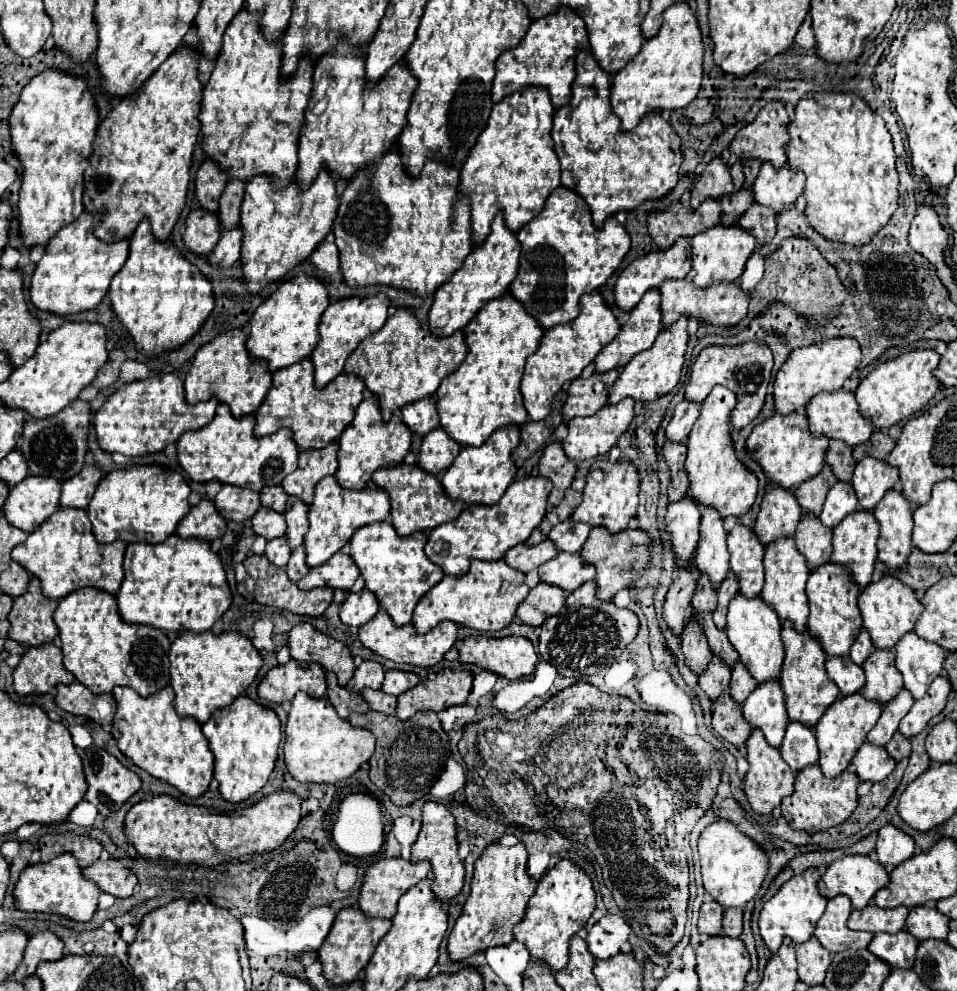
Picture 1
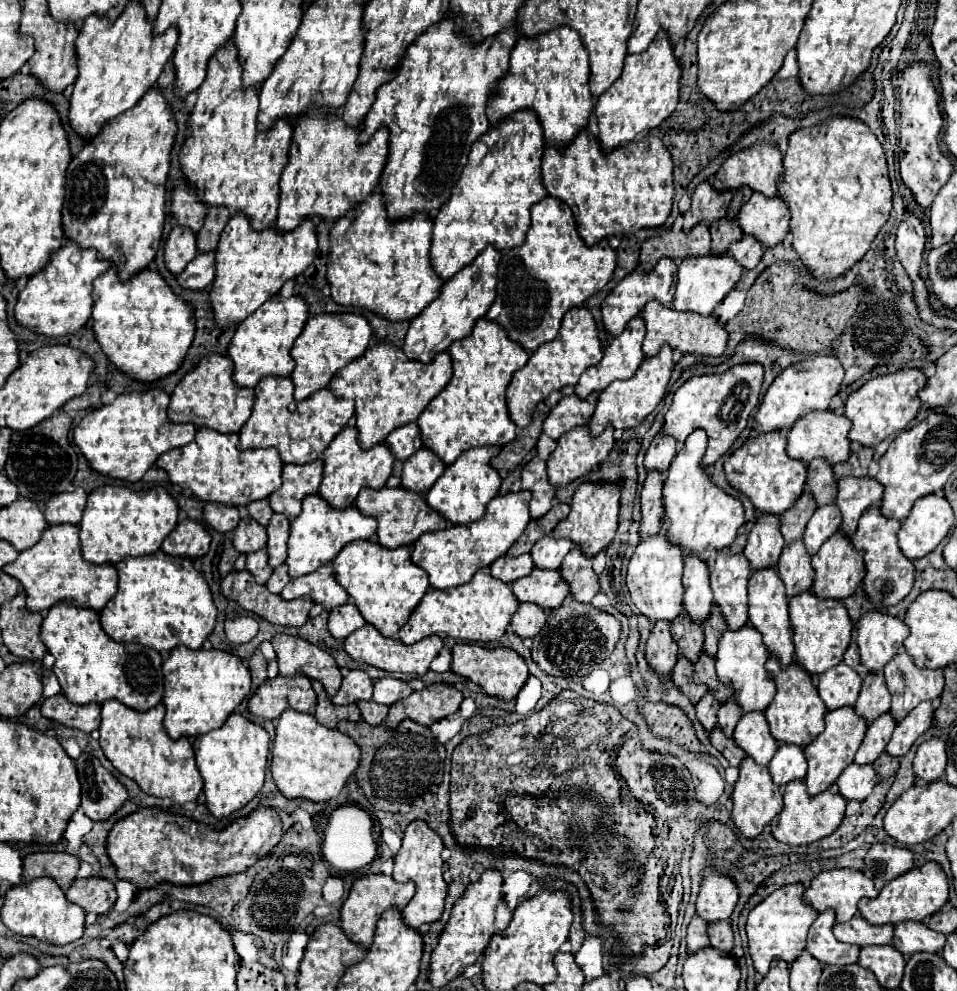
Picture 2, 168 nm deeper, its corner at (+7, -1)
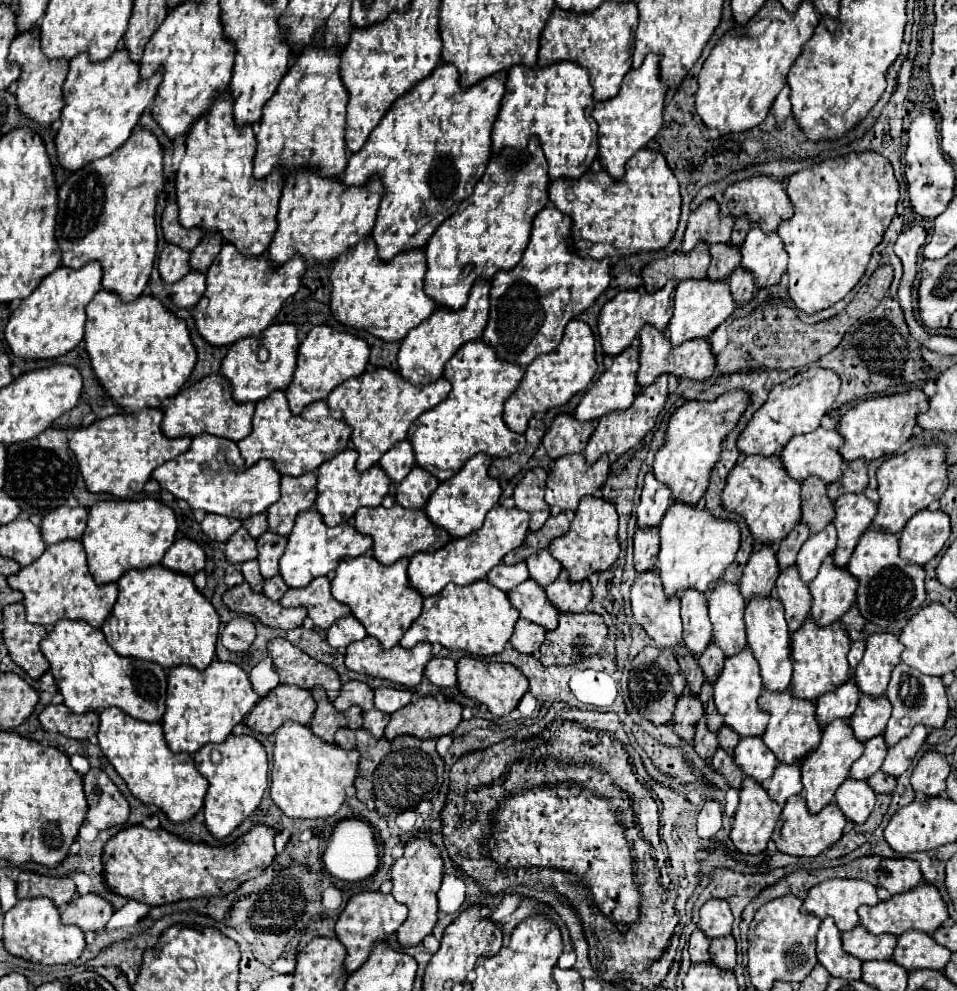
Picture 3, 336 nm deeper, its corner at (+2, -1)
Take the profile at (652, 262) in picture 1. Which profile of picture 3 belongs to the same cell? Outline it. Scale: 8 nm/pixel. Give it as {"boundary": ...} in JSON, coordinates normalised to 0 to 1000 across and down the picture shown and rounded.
{"boundary":[[[697,286],[684,298],[676,298],[668,294],[649,294],[645,296],[645,300],[634,304],[626,316],[626,326],[624,326],[630,358],[643,360],[649,354],[653,354],[661,346],[661,342],[668,338],[672,328],[682,328],[684,332],[695,334],[703,314],[703,294],[705,294],[705,286]]]}

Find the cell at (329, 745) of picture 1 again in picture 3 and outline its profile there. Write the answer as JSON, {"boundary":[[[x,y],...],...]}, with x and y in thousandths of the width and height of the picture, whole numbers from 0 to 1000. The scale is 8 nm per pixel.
{"boundary":[[[296,730],[287,740],[281,802],[283,802],[285,810],[300,824],[306,824],[306,826],[342,826],[342,824],[348,824],[356,816],[356,812],[363,804],[363,796],[371,790],[371,784],[375,780],[373,768],[375,768],[373,758],[361,758],[352,752],[335,750],[335,746],[331,746],[327,740],[323,740],[323,734],[319,734],[319,732]]]}

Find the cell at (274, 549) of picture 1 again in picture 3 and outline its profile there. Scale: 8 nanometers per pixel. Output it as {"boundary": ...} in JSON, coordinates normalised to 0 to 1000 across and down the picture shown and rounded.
{"boundary":[[[264,564],[264,566],[260,566],[260,568],[254,568],[254,570],[252,570],[252,578],[254,578],[256,586],[260,588],[260,592],[262,592],[266,598],[273,598],[273,592],[275,592],[277,584],[273,584],[269,566]]]}

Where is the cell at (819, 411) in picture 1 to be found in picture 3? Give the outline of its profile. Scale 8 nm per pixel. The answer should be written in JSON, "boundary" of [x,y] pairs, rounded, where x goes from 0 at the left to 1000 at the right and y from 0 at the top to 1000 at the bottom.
{"boundary":[[[854,431],[850,437],[829,441],[816,455],[816,467],[822,479],[835,487],[839,487],[843,481],[854,481],[860,487],[868,489],[879,483],[883,473],[883,465],[879,463],[879,459],[875,459],[875,451],[879,451],[879,439],[875,439],[873,433],[866,435],[866,433]]]}

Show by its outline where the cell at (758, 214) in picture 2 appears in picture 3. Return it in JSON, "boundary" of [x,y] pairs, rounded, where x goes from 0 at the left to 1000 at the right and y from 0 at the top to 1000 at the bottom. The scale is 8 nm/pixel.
{"boundary":[[[785,229],[778,245],[774,247],[774,269],[789,282],[789,292],[812,288],[822,271],[820,249],[816,249],[814,237],[795,237],[791,229]]]}

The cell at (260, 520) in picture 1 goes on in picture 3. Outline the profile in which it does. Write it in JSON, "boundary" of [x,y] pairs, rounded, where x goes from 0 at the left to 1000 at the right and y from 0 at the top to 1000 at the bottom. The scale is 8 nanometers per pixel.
{"boundary":[[[252,532],[250,536],[246,536],[241,540],[241,544],[237,546],[237,552],[235,552],[235,564],[243,570],[248,568],[256,568],[256,566],[262,566],[269,562],[269,552],[266,552],[266,546],[260,544],[260,540],[256,540],[256,534]]]}

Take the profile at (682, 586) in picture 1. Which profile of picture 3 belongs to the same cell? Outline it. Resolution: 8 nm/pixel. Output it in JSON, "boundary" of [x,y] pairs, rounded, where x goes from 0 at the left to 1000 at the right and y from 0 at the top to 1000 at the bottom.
{"boundary":[[[674,653],[659,667],[657,705],[666,715],[666,719],[670,719],[682,732],[693,732],[701,728],[705,709],[714,701],[714,695],[716,695],[716,683],[710,681],[707,661],[703,657],[687,657],[687,653]]]}

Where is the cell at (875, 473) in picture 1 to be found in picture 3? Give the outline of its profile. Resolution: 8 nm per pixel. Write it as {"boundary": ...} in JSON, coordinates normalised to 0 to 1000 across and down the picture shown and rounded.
{"boundary":[[[902,497],[879,499],[873,506],[873,524],[870,530],[875,534],[875,552],[870,556],[870,568],[875,572],[885,572],[889,558],[893,556],[900,540],[910,530],[916,520],[916,508],[906,504]]]}

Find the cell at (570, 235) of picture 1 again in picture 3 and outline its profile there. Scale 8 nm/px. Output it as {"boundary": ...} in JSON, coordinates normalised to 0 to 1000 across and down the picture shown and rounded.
{"boundary":[[[572,207],[557,221],[555,243],[546,261],[534,273],[521,273],[513,284],[513,316],[505,334],[509,346],[521,362],[551,370],[561,358],[576,356],[590,328],[609,316],[636,288],[636,261],[607,261],[595,249],[597,221]]]}

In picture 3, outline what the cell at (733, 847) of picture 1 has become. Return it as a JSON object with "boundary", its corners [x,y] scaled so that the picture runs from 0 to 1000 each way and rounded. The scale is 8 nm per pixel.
{"boundary":[[[743,907],[741,911],[737,911],[732,915],[732,929],[730,929],[730,937],[741,946],[741,948],[749,948],[749,946],[758,946],[764,941],[764,933],[766,933],[766,923],[762,913],[755,907]]]}

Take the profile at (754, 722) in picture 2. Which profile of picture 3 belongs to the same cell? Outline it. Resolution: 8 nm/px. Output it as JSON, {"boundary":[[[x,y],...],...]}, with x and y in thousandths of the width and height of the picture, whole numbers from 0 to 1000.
{"boundary":[[[774,746],[768,754],[768,770],[778,784],[799,790],[808,782],[812,766],[799,754],[797,746]]]}

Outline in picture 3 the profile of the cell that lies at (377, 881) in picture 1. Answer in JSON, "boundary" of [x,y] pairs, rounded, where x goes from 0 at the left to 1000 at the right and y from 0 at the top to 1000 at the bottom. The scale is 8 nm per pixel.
{"boundary":[[[379,899],[379,901],[373,901],[369,903],[361,917],[356,919],[354,923],[354,929],[350,933],[350,943],[352,948],[361,954],[363,958],[363,966],[361,966],[361,982],[369,982],[373,980],[386,966],[392,950],[402,950],[406,948],[406,943],[411,943],[419,931],[425,927],[425,915],[415,911],[411,907],[411,903],[400,903],[396,899]]]}

